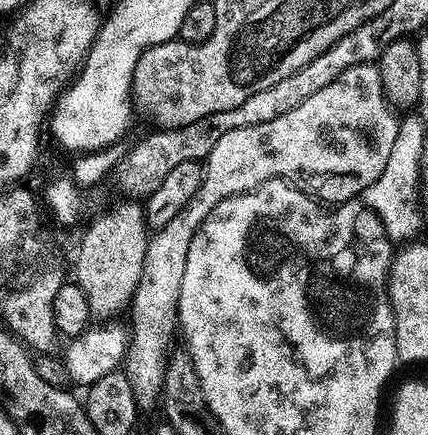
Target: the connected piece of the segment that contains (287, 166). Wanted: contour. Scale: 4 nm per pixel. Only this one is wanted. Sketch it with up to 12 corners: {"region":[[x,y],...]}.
{"region":[[377,65],[224,132],[196,196],[146,243],[124,373],[161,393],[188,244],[266,182],[357,199],[400,121]]}

